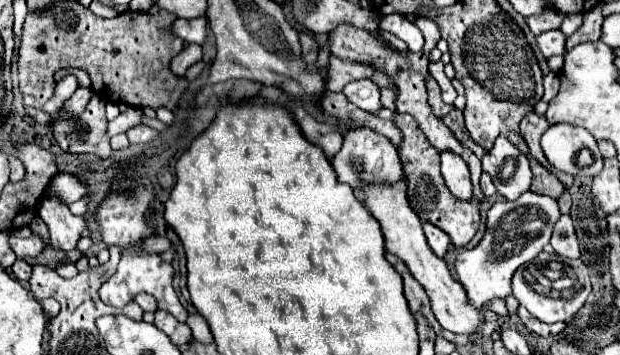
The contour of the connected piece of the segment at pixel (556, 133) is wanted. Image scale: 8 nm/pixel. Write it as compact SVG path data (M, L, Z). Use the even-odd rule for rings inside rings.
M573 123L551 125L541 137L541 147L543 147L547 161L555 169L569 173L573 177L575 175L591 175L593 177L603 169L603 157L599 153L597 141L585 127L579 127L579 125L573 125ZM583 147L587 147L593 153L595 161L593 161L591 167L579 169L575 165L575 161L577 161L577 155Z

